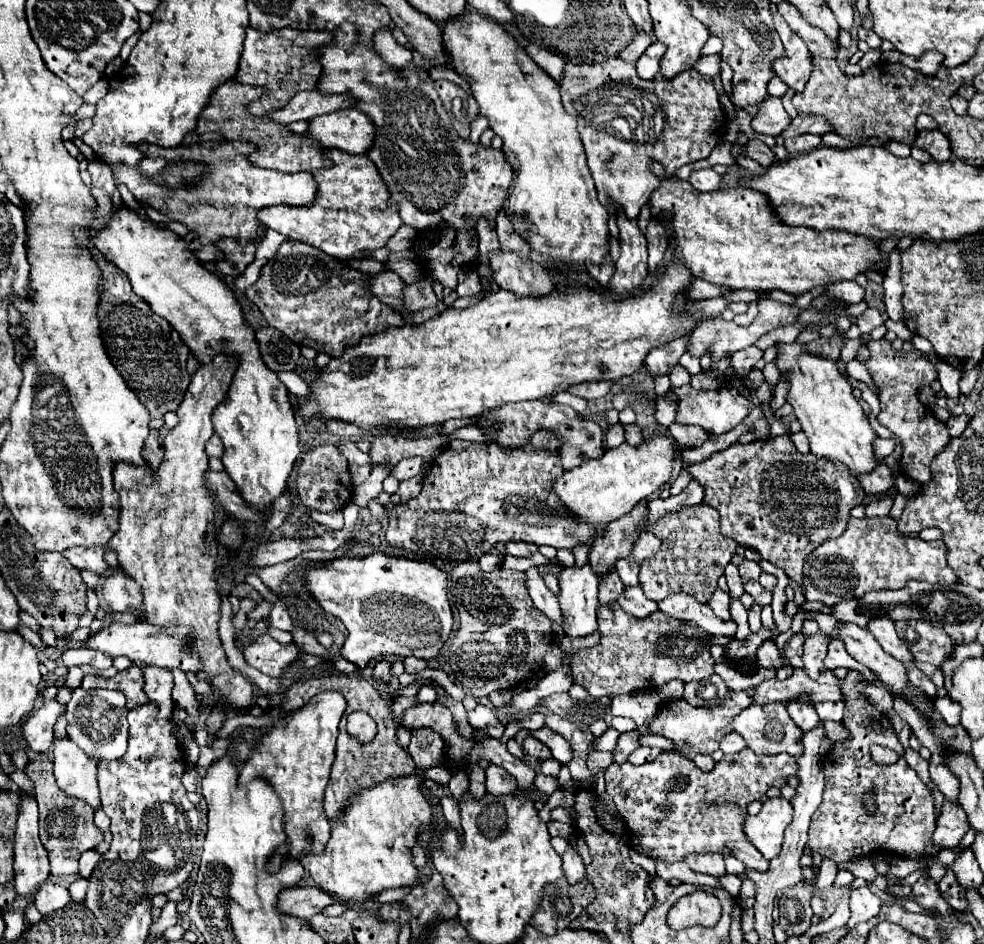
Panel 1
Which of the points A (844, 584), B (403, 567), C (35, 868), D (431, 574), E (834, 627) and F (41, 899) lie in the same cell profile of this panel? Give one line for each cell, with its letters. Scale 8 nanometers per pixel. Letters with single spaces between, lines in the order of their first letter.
A
B D
C
E
F

